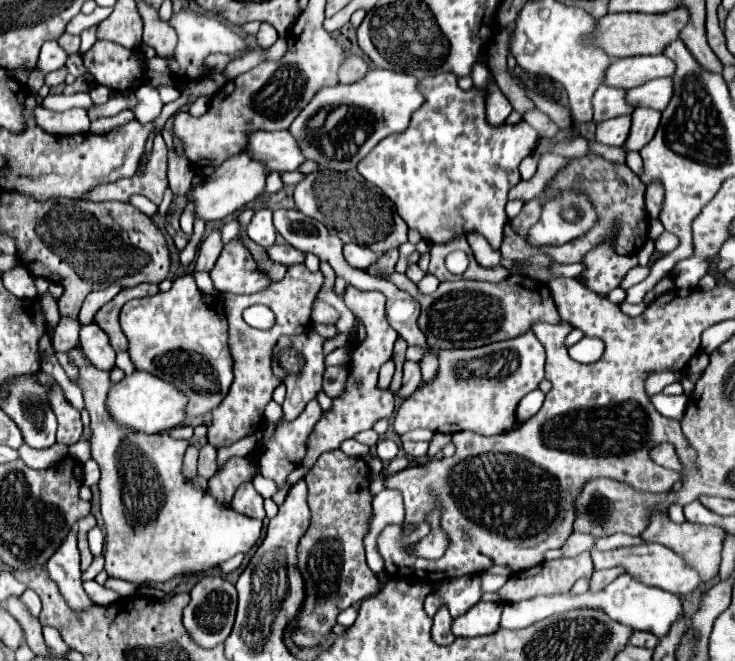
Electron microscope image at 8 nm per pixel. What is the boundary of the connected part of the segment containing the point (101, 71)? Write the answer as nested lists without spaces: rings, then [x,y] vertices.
[[[96,41],[90,51],[82,53],[82,63],[96,85],[108,87],[114,93],[136,91],[144,83],[144,67],[138,51],[112,41]]]

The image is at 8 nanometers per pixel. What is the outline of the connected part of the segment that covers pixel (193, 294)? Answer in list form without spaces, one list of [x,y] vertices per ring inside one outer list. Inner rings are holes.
[[[184,273],[182,277],[178,277],[172,289],[166,293],[156,293],[152,297],[128,301],[120,311],[120,327],[128,339],[128,355],[136,371],[148,371],[158,379],[172,383],[180,393],[184,393],[188,397],[188,417],[204,417],[222,403],[234,377],[234,359],[228,347],[228,319],[224,313],[224,301],[222,297],[204,295],[196,287],[192,273]]]

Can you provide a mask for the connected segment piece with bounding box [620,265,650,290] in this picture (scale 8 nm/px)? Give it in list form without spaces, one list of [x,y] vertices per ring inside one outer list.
[[[637,265],[636,267],[632,268],[624,277],[624,279],[620,283],[620,287],[623,289],[628,289],[629,287],[641,282],[645,279],[650,273],[650,268],[642,267]]]

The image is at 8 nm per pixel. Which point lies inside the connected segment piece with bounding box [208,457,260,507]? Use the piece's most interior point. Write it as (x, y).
(238, 470)

